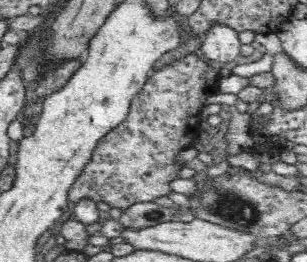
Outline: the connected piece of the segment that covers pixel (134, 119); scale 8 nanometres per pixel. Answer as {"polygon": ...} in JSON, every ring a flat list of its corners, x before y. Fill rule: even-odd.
{"polygon":[[195,53,173,60,157,71,153,70,141,91,131,101,125,121,111,129,93,149,91,161,71,185,68,199,74,203,85,197,96,202,105,201,111,208,117,207,123,212,139,201,145,203,169,195,172,191,169,183,179,179,179,171,182,169,180,164,177,165,177,155,182,149,197,144,198,133,202,130,199,113,207,97,218,92,219,74]]}

